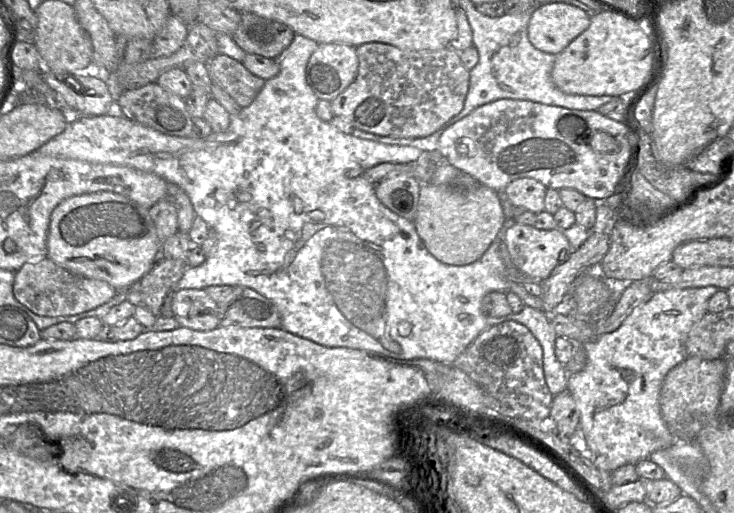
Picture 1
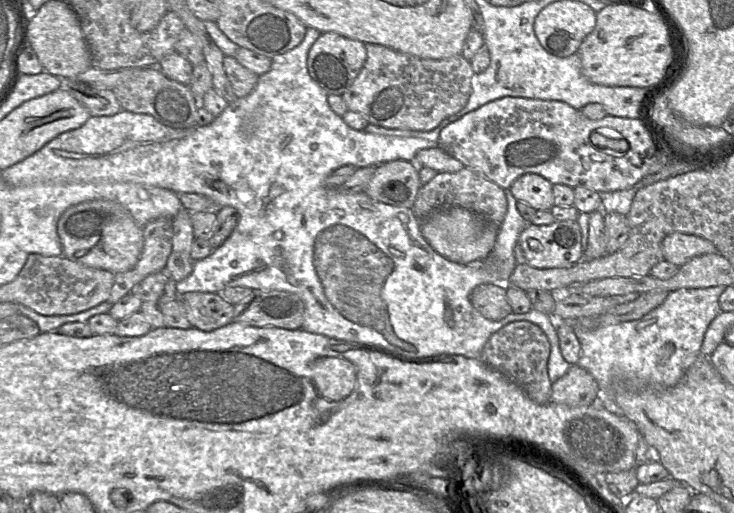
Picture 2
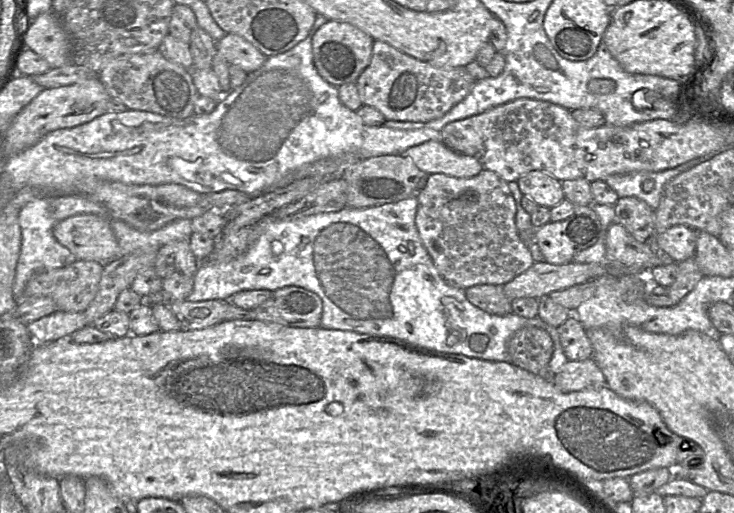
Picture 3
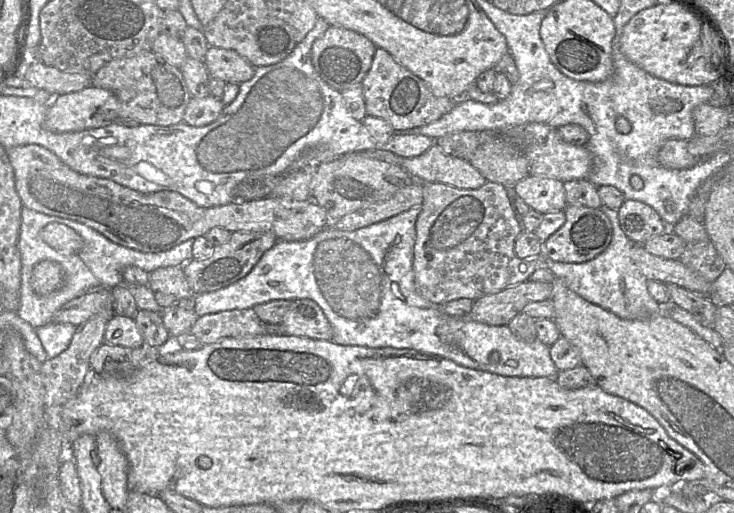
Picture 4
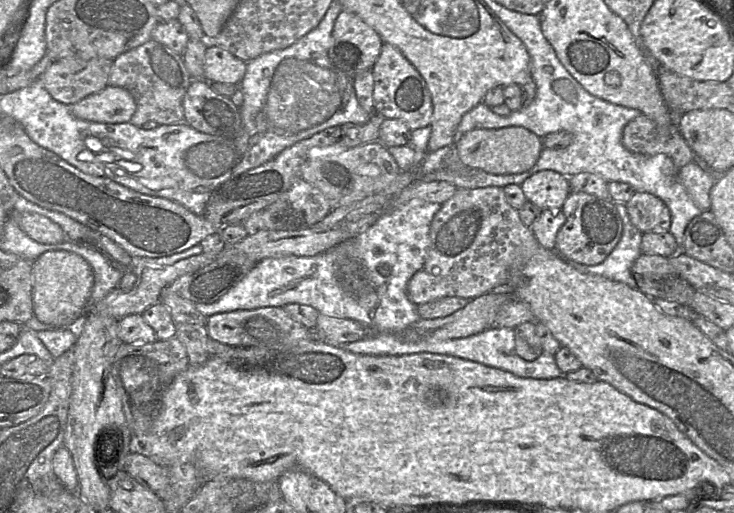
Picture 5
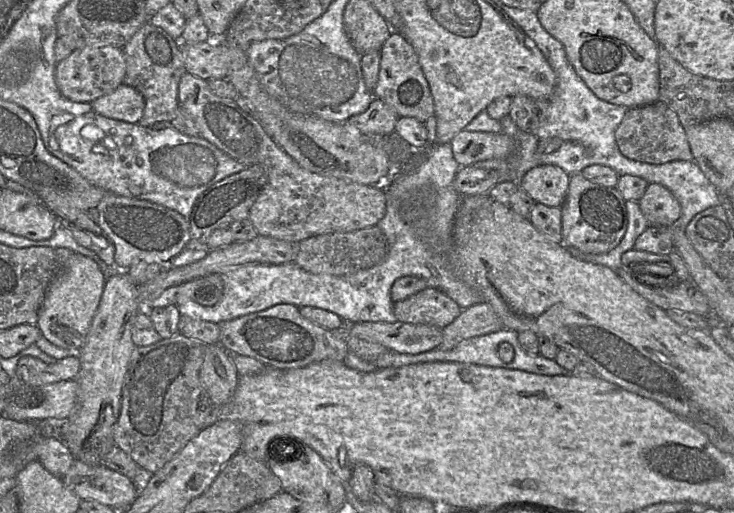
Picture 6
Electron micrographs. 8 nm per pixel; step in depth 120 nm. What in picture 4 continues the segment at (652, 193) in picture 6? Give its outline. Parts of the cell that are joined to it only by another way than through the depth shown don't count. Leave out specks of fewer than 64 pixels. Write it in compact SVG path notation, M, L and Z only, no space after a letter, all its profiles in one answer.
M625 200L617 212L621 229L634 245L643 245L667 230L658 213L642 202Z

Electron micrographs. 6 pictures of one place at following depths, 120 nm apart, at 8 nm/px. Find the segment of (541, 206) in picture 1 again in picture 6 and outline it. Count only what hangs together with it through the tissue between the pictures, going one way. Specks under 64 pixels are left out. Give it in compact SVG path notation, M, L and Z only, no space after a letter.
M542 165L528 171L518 185L535 203L560 208L565 201L569 181L570 176L561 168Z

